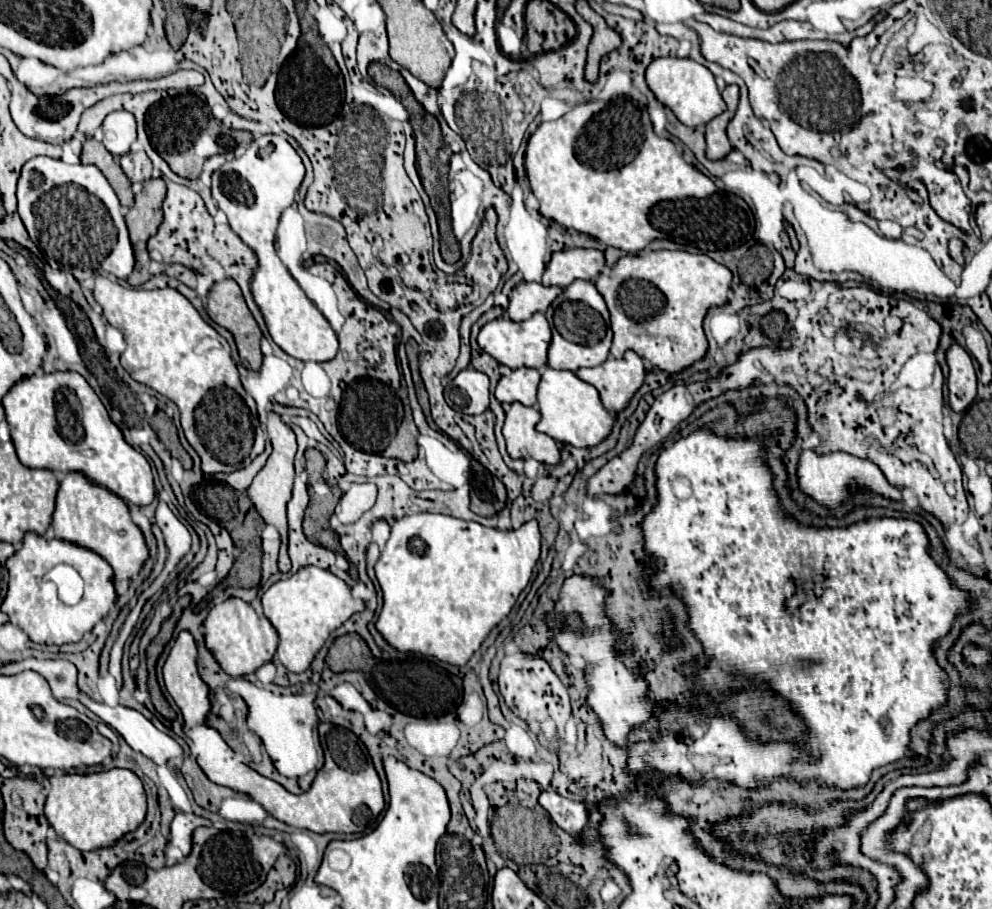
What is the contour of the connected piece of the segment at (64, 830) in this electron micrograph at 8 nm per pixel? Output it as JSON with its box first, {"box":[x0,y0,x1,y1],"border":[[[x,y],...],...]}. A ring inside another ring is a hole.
{"box":[44,769,146,851],"border":[[[130,769],[48,777],[48,783],[50,791],[44,807],[46,819],[56,835],[76,849],[90,851],[114,845],[116,839],[134,831],[146,817],[146,791],[138,775]]]}

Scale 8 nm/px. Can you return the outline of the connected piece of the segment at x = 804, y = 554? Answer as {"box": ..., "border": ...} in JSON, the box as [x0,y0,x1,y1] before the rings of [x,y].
{"box":[628,431,968,789],"border":[[[694,431],[688,437],[676,441],[668,449],[664,449],[656,461],[656,475],[658,475],[658,505],[654,511],[644,519],[642,523],[642,533],[646,537],[646,543],[650,543],[650,549],[656,549],[656,557],[662,561],[662,573],[654,577],[652,585],[654,587],[666,587],[674,585],[684,601],[688,603],[688,613],[690,613],[690,627],[694,629],[696,637],[702,641],[706,653],[712,657],[710,669],[698,673],[702,687],[708,689],[720,689],[720,687],[730,687],[738,683],[738,679],[732,677],[734,673],[744,673],[750,677],[762,677],[772,683],[772,687],[782,693],[802,717],[806,717],[808,729],[810,729],[810,743],[808,751],[810,757],[820,757],[818,763],[806,763],[808,757],[800,751],[796,751],[788,743],[778,743],[778,745],[758,745],[746,739],[740,729],[736,727],[734,721],[716,717],[710,719],[710,727],[702,735],[690,735],[690,733],[664,733],[658,741],[644,741],[638,745],[630,745],[630,759],[628,767],[632,771],[640,771],[644,767],[654,767],[662,773],[682,773],[684,777],[690,779],[700,779],[704,775],[708,777],[720,777],[720,779],[730,779],[738,785],[744,787],[754,787],[754,785],[764,785],[776,775],[792,775],[794,779],[804,779],[804,777],[814,777],[818,781],[824,781],[826,785],[836,785],[842,789],[850,789],[856,785],[864,785],[868,781],[868,775],[874,767],[892,763],[904,755],[908,755],[908,729],[918,721],[928,717],[928,713],[942,705],[946,701],[946,683],[940,667],[936,665],[932,657],[932,641],[948,633],[952,627],[952,621],[958,613],[966,609],[968,597],[966,593],[954,589],[946,577],[946,573],[932,561],[928,555],[928,539],[920,523],[908,521],[908,519],[870,519],[856,523],[848,529],[808,529],[800,527],[794,521],[786,519],[780,513],[778,501],[774,497],[774,491],[770,487],[770,471],[762,463],[762,443],[752,441],[752,439],[720,439],[708,431]]]}

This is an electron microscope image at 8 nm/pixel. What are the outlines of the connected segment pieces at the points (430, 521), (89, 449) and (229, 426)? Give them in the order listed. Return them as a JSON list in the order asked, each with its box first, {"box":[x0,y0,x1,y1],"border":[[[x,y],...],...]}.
[{"box":[374,515,538,667],"border":[[[406,515],[394,523],[390,539],[374,567],[384,593],[384,605],[376,621],[376,629],[398,651],[430,655],[438,661],[464,667],[488,633],[512,611],[518,595],[532,577],[538,557],[538,521],[528,521],[520,529],[500,531],[448,515]]]},{"box":[2,373,154,505],"border":[[[48,373],[48,375],[32,375],[28,379],[18,381],[2,399],[2,405],[6,409],[8,423],[14,425],[12,441],[18,453],[18,459],[26,467],[34,469],[50,469],[50,471],[82,471],[86,473],[94,483],[106,485],[112,493],[122,497],[124,501],[132,505],[148,505],[154,499],[154,479],[148,461],[142,453],[132,449],[124,437],[122,431],[110,421],[106,407],[94,393],[94,389],[86,383],[86,379],[78,373]]]},{"box":[94,277,266,475],"border":[[[96,277],[94,299],[102,305],[106,321],[122,331],[128,343],[120,357],[122,367],[132,379],[152,387],[178,405],[184,435],[200,455],[204,473],[216,475],[242,469],[264,451],[266,434],[254,424],[254,438],[250,423],[250,413],[256,414],[256,402],[244,393],[248,411],[238,393],[242,385],[230,357],[228,341],[200,317],[184,295],[170,287],[144,291],[122,287],[108,277]]]}]

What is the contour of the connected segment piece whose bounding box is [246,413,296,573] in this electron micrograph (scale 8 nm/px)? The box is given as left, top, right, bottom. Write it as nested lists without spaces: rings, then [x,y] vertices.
[[[270,413],[268,415],[268,425],[266,425],[266,431],[270,435],[270,441],[272,441],[272,455],[268,457],[266,465],[260,469],[260,473],[254,477],[252,485],[248,487],[248,497],[252,499],[256,511],[262,515],[262,519],[268,523],[268,525],[274,525],[282,537],[282,545],[280,545],[280,557],[278,557],[278,567],[282,573],[288,573],[290,571],[290,559],[288,559],[288,553],[286,553],[286,543],[288,543],[288,527],[286,527],[286,503],[290,499],[290,493],[292,493],[292,481],[294,481],[294,455],[296,455],[296,437],[294,437],[294,431],[282,423],[280,415],[276,413]]]

